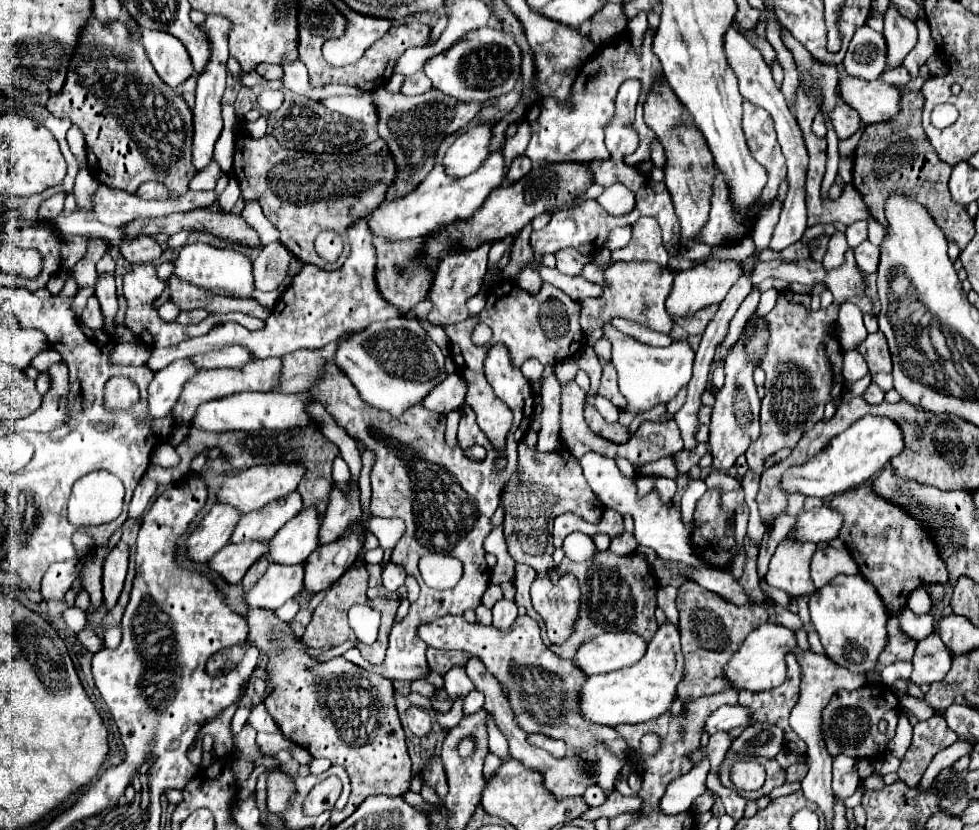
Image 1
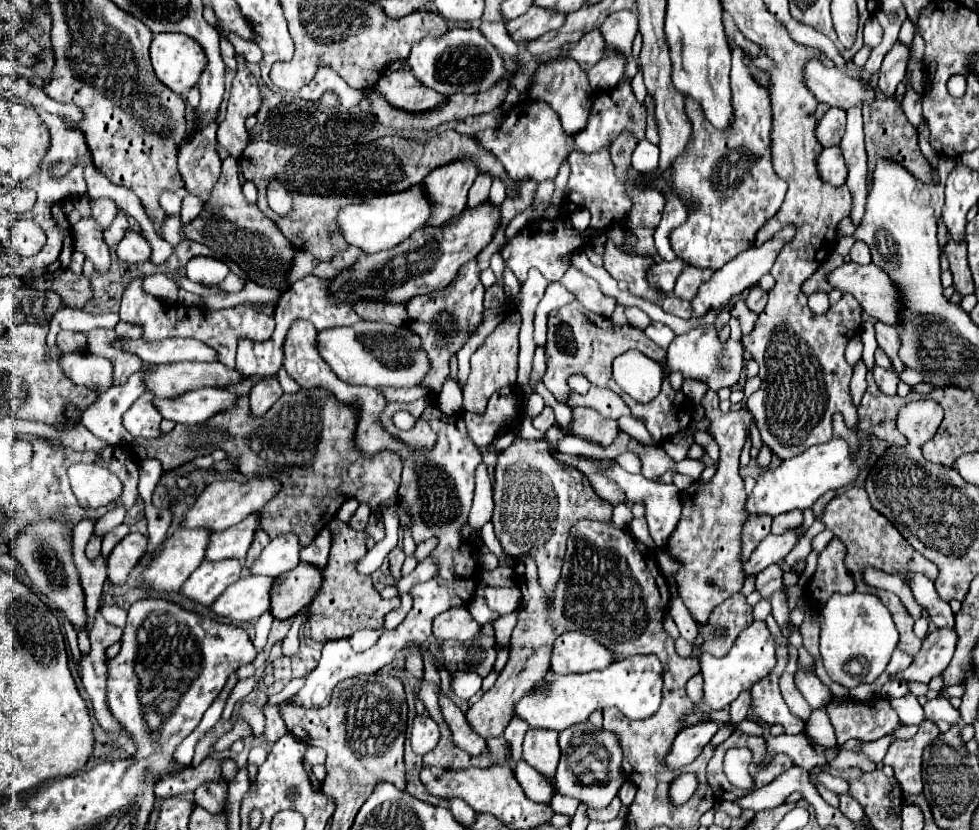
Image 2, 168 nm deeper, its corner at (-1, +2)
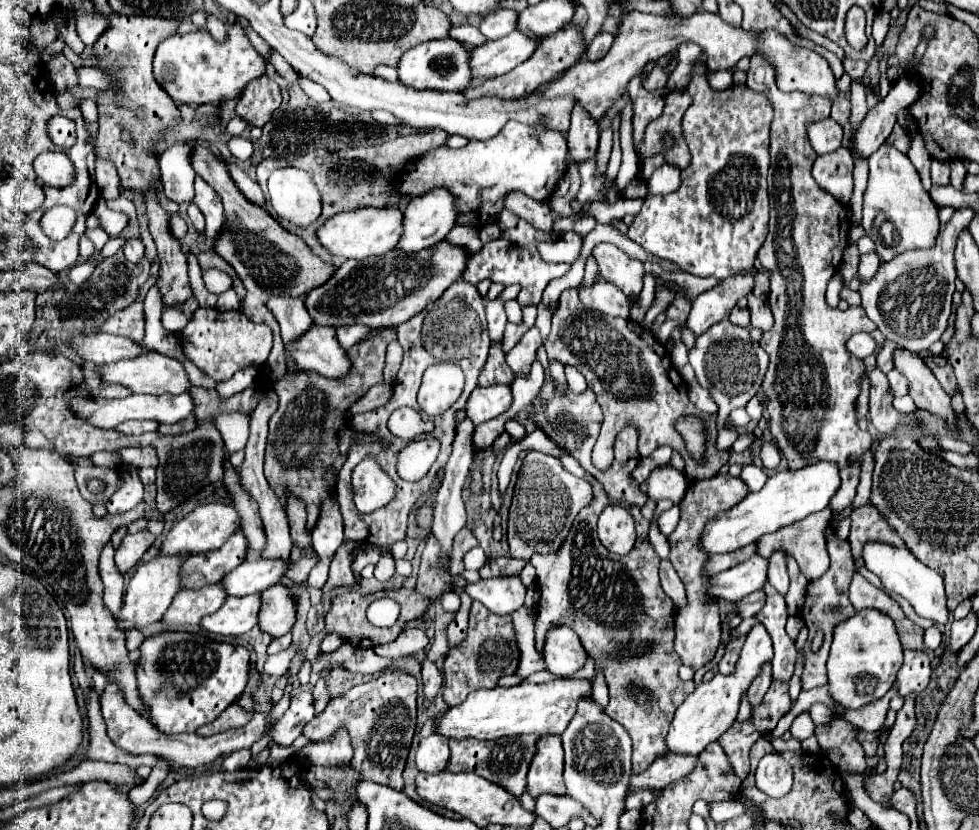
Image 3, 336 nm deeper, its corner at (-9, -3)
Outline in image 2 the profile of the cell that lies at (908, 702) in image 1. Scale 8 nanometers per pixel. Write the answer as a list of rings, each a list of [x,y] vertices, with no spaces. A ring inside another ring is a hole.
[[[946,697],[926,701],[924,715],[926,715],[928,721],[946,721],[950,725],[960,725],[962,723],[960,711],[956,707],[952,707],[952,703]]]

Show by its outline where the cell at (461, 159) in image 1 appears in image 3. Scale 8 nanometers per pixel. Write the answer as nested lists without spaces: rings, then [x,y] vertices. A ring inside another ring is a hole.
[[[432,190],[430,194],[416,198],[404,208],[402,236],[396,250],[420,252],[442,242],[454,228],[456,216],[454,198],[444,190]]]

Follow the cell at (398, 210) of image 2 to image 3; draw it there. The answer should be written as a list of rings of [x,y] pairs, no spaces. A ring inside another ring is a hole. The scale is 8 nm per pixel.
[[[358,208],[350,212],[340,212],[326,220],[318,230],[316,238],[332,256],[336,258],[352,258],[362,260],[368,256],[386,254],[398,242],[398,234],[402,234],[402,210],[392,208]]]

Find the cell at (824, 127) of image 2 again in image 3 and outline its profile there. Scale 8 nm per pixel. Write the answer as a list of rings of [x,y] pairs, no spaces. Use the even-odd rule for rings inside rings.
[[[832,118],[808,122],[806,132],[808,132],[808,140],[810,140],[814,152],[820,156],[834,152],[842,146],[842,126],[838,122],[834,122]]]

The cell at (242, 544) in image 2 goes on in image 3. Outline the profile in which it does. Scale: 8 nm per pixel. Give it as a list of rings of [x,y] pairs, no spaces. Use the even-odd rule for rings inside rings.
[[[236,532],[226,544],[210,554],[196,554],[186,558],[180,568],[180,588],[198,590],[208,584],[216,584],[234,570],[246,558],[246,538],[242,532]]]

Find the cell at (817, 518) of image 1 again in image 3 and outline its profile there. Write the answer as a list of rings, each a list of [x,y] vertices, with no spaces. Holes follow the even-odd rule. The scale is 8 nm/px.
[[[752,556],[748,562],[712,576],[706,586],[706,594],[712,600],[736,602],[738,598],[744,598],[746,594],[752,594],[764,586],[766,566],[766,558]]]

